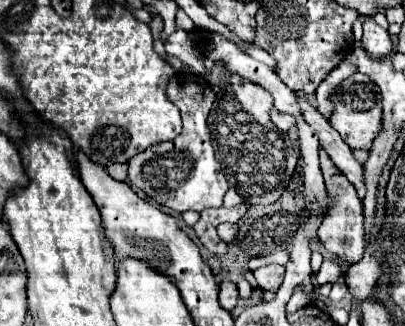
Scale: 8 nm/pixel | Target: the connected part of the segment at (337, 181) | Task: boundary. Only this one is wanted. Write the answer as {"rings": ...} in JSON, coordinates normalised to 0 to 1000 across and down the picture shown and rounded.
{"rings":[[[790,460],[790,509],[795,509],[800,552],[805,552],[810,601],[815,601],[815,638],[810,638],[810,663],[800,669],[800,681],[785,699],[785,730],[800,742],[810,773],[840,785],[859,810],[879,810],[879,804],[894,798],[899,755],[904,755],[894,613],[884,607],[874,571],[830,521],[830,509],[815,497],[815,485],[810,485],[810,472],[800,460]]]}

